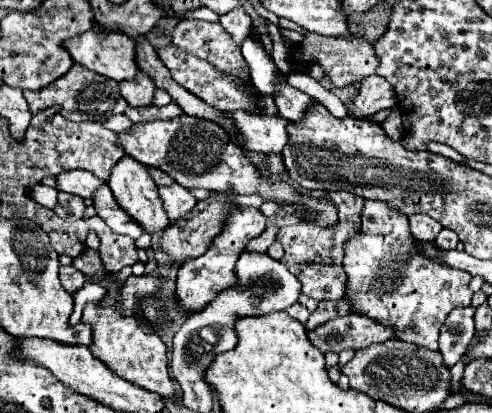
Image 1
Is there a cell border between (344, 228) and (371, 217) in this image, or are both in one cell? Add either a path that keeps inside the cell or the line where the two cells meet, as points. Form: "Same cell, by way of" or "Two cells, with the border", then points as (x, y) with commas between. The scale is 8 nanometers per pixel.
Two cells, with the border (343, 298), (347, 282), (347, 276), (343, 267), (344, 244), (359, 235), (360, 216), (365, 199)

